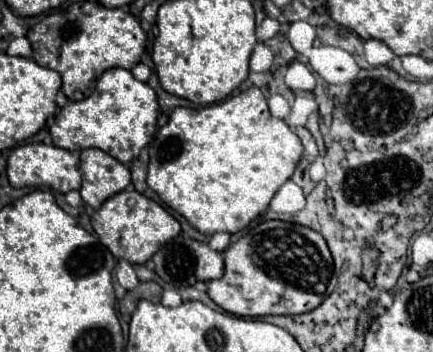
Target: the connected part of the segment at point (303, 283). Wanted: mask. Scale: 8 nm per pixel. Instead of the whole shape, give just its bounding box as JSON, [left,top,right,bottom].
[208,221,336,317]

